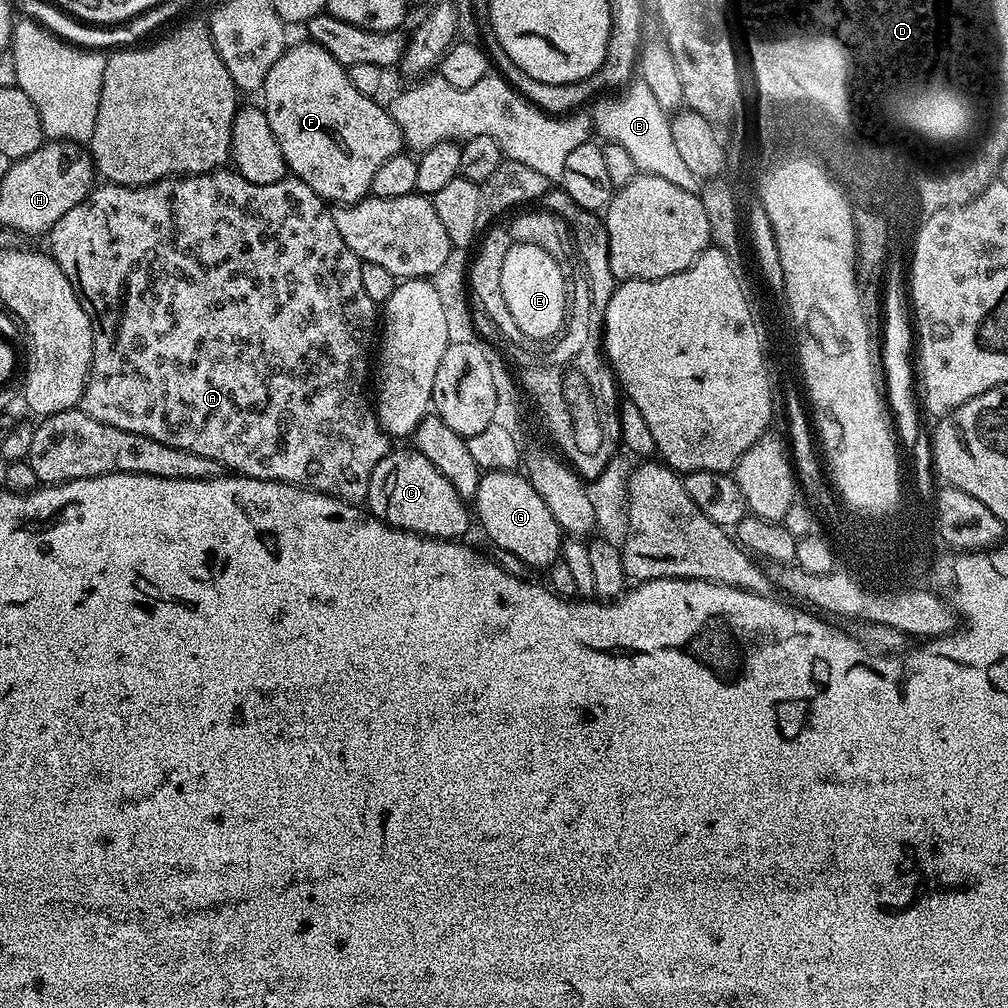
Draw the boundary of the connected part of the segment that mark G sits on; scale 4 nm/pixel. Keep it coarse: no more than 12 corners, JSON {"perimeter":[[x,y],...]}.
{"perimeter":[[519,471],[484,472],[474,516],[504,552],[547,570],[562,530]]}

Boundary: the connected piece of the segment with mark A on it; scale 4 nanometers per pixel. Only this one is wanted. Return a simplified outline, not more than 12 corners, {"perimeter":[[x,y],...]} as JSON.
{"perimeter":[[306,182],[93,187],[81,412],[363,505],[378,306]]}

